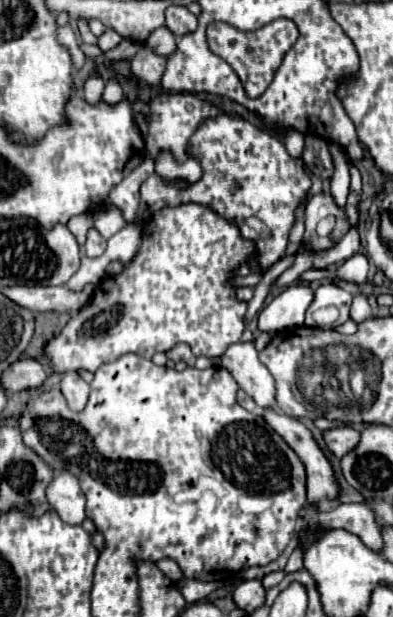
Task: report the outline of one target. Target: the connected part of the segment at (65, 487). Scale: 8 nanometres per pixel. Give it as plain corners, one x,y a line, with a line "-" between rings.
61,472
53,478
47,498
53,506
53,510
63,518
67,524
81,524
85,520
85,494
81,492
81,486
77,478
71,472

